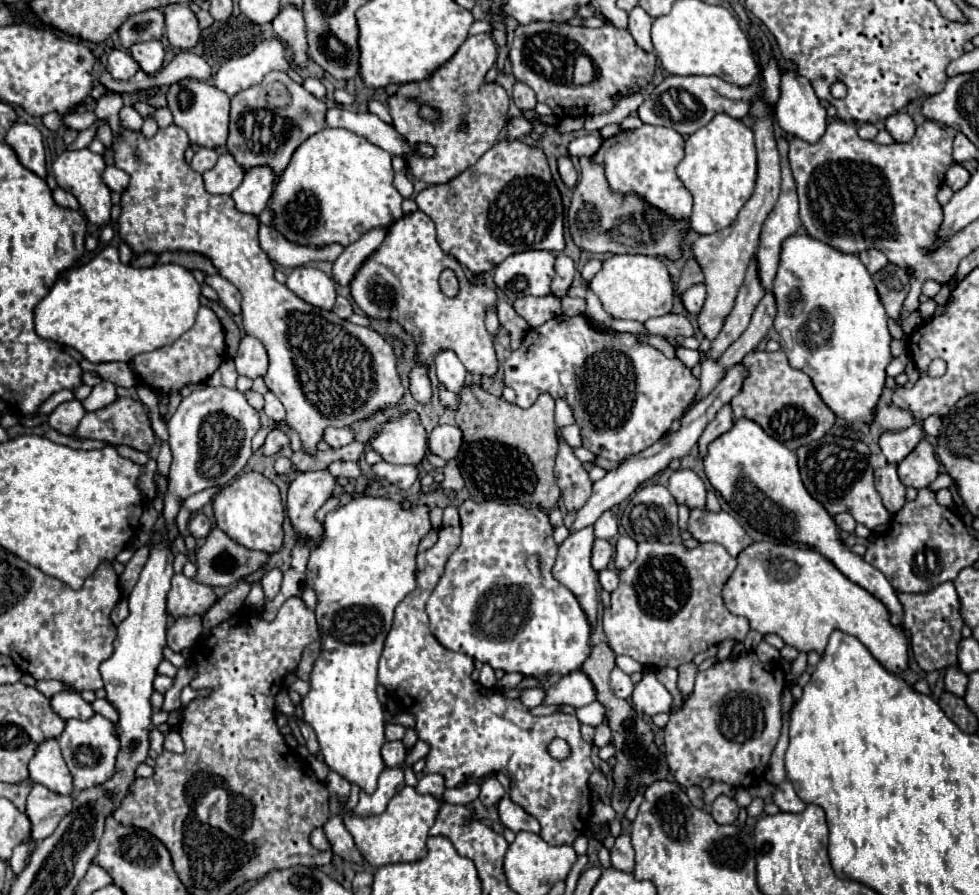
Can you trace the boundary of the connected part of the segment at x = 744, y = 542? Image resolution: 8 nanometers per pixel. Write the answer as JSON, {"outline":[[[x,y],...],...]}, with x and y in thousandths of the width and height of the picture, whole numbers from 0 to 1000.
{"outline":[[[708,568],[702,583],[702,594],[712,606],[732,606],[741,610],[747,621],[753,621],[759,612],[763,612],[769,603],[757,590],[757,585],[743,572],[724,572]]]}

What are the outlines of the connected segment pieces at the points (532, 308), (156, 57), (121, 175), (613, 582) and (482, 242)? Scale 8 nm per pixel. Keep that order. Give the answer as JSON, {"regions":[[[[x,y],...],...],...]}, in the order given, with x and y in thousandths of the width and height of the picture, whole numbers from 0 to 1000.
{"regions":[[[[563,328],[553,331],[553,333],[534,331],[524,342],[526,342],[526,349],[532,355],[536,355],[542,366],[549,366],[549,364],[557,362],[559,358],[563,358],[563,355],[573,351],[573,335],[563,331]]],[[[152,45],[152,47],[146,47],[146,49],[136,49],[132,54],[134,63],[142,69],[144,78],[150,80],[150,83],[158,83],[164,72],[166,72],[166,51],[162,45]]],[[[109,185],[105,190],[105,203],[109,206],[111,212],[124,217],[130,210],[130,206],[132,206],[132,194],[122,190],[122,188],[117,188],[117,185]]],[[[624,635],[614,637],[614,639],[612,639],[612,650],[614,650],[614,657],[616,657],[618,661],[622,661],[622,664],[624,664],[624,661],[630,657],[630,653],[632,653],[630,639],[628,639],[628,637],[624,637]]],[[[512,154],[487,183],[457,206],[434,210],[424,226],[444,248],[453,282],[465,286],[483,306],[495,306],[528,282],[577,277],[575,226],[559,174],[532,156]]]]}

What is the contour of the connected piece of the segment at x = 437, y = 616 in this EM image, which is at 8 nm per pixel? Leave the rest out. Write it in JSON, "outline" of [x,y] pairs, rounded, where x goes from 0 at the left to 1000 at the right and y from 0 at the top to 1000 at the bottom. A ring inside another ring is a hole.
{"outline":[[[475,559],[469,565],[469,574],[473,590],[471,608],[459,621],[455,639],[436,670],[438,699],[446,717],[457,726],[473,728],[489,740],[495,740],[504,749],[530,751],[534,755],[577,755],[591,749],[604,731],[604,699],[583,659],[573,655],[563,644],[569,608],[565,603],[565,588],[561,585],[559,574],[551,568],[536,568],[532,563],[483,559]]]}

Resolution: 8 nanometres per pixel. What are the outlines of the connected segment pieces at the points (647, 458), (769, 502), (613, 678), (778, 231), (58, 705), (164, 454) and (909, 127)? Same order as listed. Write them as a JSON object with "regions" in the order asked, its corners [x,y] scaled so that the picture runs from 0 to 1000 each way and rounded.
{"regions":[[[[757,407],[749,409],[747,413],[743,413],[741,422],[732,429],[732,434],[730,434],[720,447],[716,447],[712,454],[708,454],[706,460],[702,460],[702,463],[698,465],[694,483],[677,487],[673,494],[669,494],[669,496],[663,498],[661,503],[657,503],[657,505],[645,509],[645,512],[642,512],[640,516],[636,516],[632,523],[620,527],[618,534],[610,536],[610,539],[606,541],[606,552],[604,552],[604,556],[600,559],[600,563],[598,563],[596,568],[591,568],[591,572],[587,572],[587,583],[585,583],[585,588],[583,588],[581,594],[589,594],[589,592],[596,592],[596,590],[600,590],[600,588],[606,588],[608,581],[610,581],[618,570],[624,570],[626,565],[630,565],[630,563],[634,563],[636,559],[640,559],[640,556],[653,545],[653,541],[657,541],[659,536],[667,534],[667,532],[673,530],[677,523],[681,523],[687,512],[698,512],[698,509],[712,496],[714,487],[718,485],[720,476],[730,467],[732,458],[734,458],[739,451],[745,451],[747,445],[757,436],[759,420],[761,420],[761,411],[759,411]]],[[[755,467],[751,469],[745,483],[741,483],[739,487],[730,489],[724,496],[722,509],[718,512],[718,521],[726,543],[734,547],[736,554],[743,559],[743,563],[753,574],[763,579],[771,592],[783,597],[785,601],[798,608],[814,606],[814,608],[830,610],[843,623],[847,623],[869,650],[877,653],[896,670],[900,670],[910,688],[910,697],[920,699],[922,677],[912,655],[896,635],[892,635],[879,621],[871,619],[867,612],[859,608],[857,592],[851,579],[822,547],[816,532],[812,505],[802,501],[783,483],[779,483],[779,478],[775,478],[775,474],[771,474],[769,469]]],[[[628,745],[623,754],[623,766],[628,778],[642,782],[647,775],[647,762],[642,754],[635,751],[631,745]]],[[[802,154],[794,156],[794,165],[796,165],[796,172],[798,172],[798,192],[800,192],[800,206],[798,206],[798,217],[796,217],[796,223],[792,228],[792,232],[788,235],[788,239],[783,241],[781,250],[779,250],[779,257],[777,257],[777,270],[775,270],[775,277],[773,277],[773,293],[775,293],[775,308],[777,308],[777,315],[779,320],[785,324],[788,317],[790,317],[790,311],[792,311],[792,304],[794,304],[794,297],[796,297],[796,284],[798,284],[798,273],[804,264],[810,264],[818,257],[818,246],[816,246],[816,226],[814,226],[814,210],[812,210],[812,199],[808,194],[808,185],[806,185],[806,177],[804,177],[804,168],[806,168],[806,161]]],[[[64,771],[64,773],[58,773],[54,780],[52,780],[52,791],[54,796],[64,802],[64,804],[70,804],[70,802],[81,802],[81,804],[89,804],[93,802],[97,796],[93,791],[91,784],[87,784],[81,773],[70,773],[70,771]]],[[[164,494],[162,508],[160,511],[159,527],[171,533],[176,516],[176,506],[172,494]]],[[[914,125],[904,134],[904,145],[912,152],[914,159],[928,159],[935,150],[935,136],[924,125]]]]}

